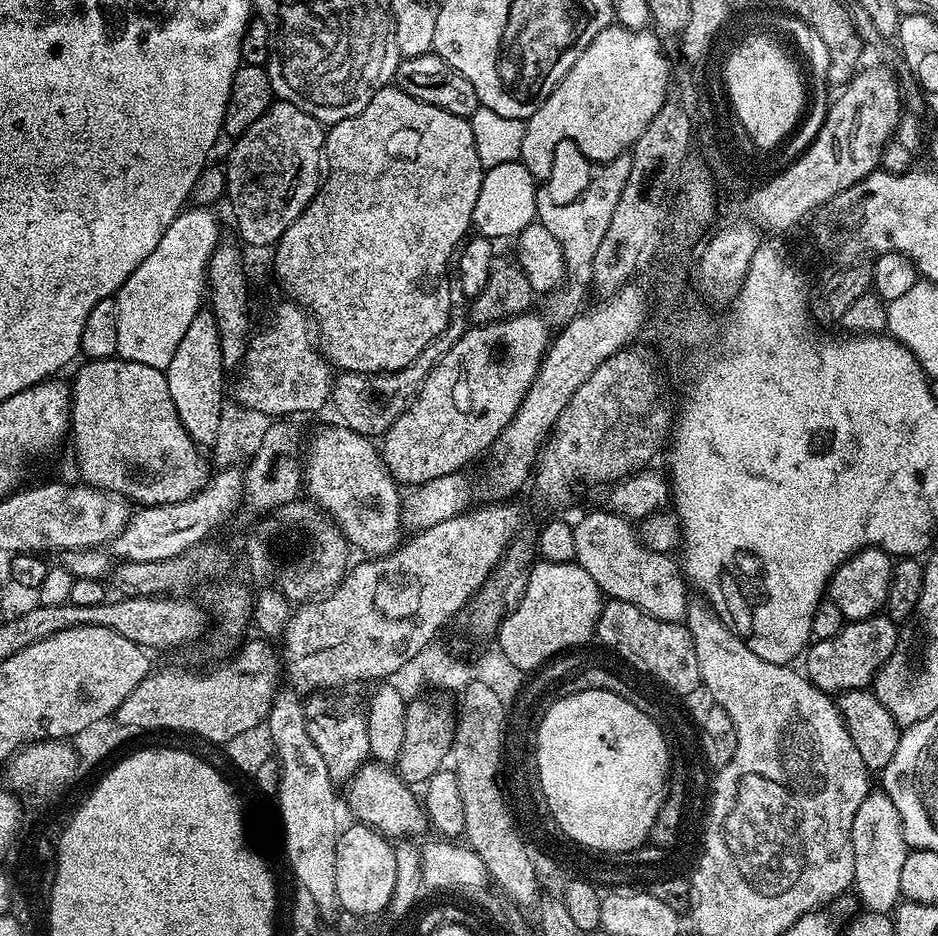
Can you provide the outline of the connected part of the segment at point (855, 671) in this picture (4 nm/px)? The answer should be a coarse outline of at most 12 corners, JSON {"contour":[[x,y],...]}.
{"contour":[[887,614],[816,640],[803,671],[829,694],[867,689],[894,654]]}

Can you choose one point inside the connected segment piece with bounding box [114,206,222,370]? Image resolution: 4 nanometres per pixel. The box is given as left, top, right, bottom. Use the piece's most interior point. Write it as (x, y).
(156, 305)

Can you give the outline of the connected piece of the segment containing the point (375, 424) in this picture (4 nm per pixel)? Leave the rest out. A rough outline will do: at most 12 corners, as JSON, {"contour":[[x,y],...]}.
{"contour":[[448,328],[402,370],[341,371],[330,401],[339,423],[383,437],[434,366],[464,336]]}

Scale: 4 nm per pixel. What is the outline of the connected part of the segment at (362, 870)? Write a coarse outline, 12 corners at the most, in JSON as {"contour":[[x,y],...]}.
{"contour":[[352,822],[336,842],[336,903],[392,902],[393,841]]}

